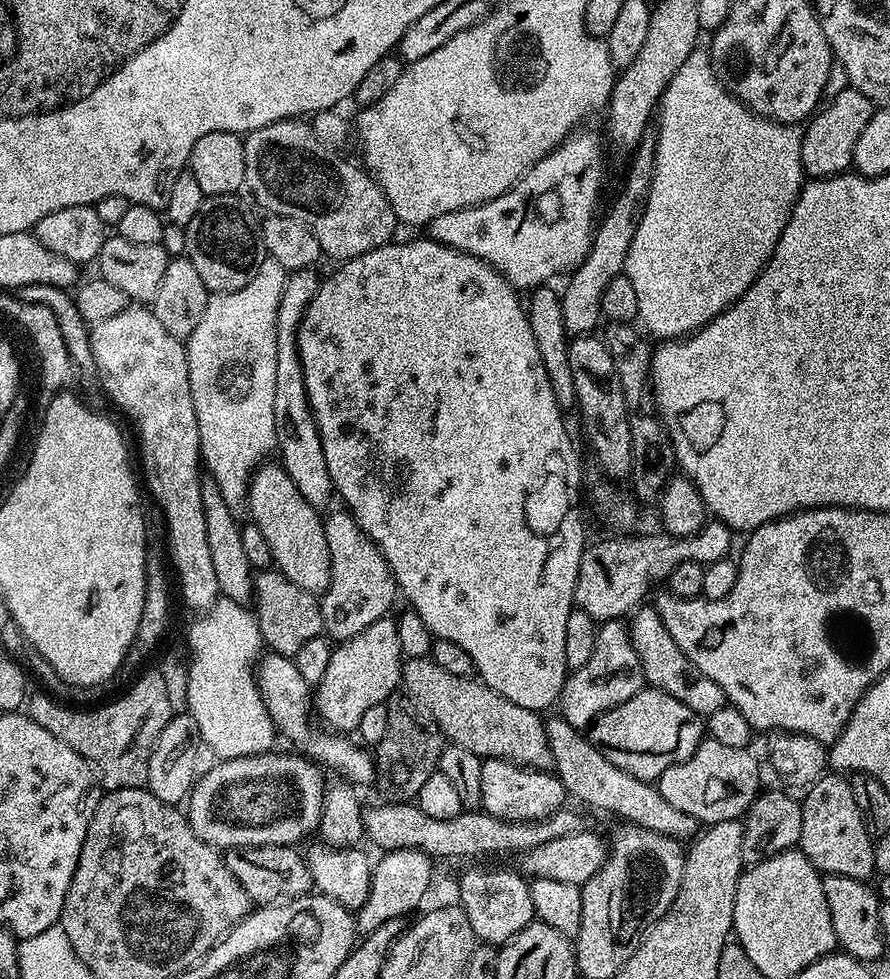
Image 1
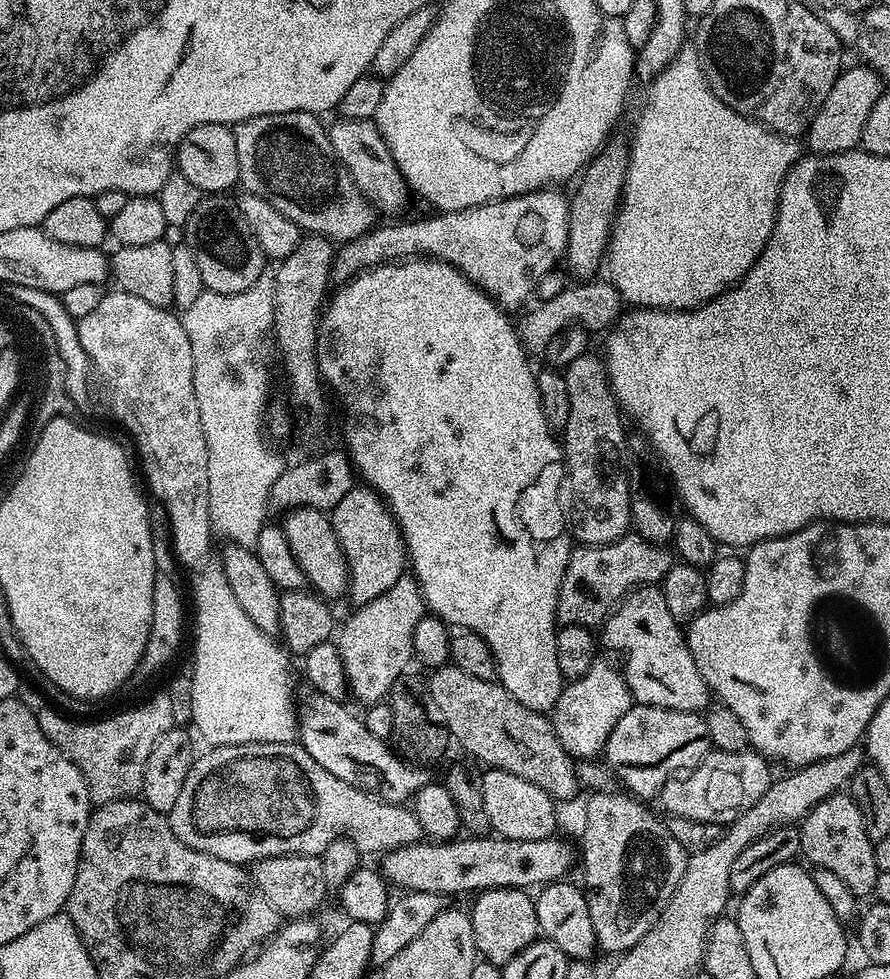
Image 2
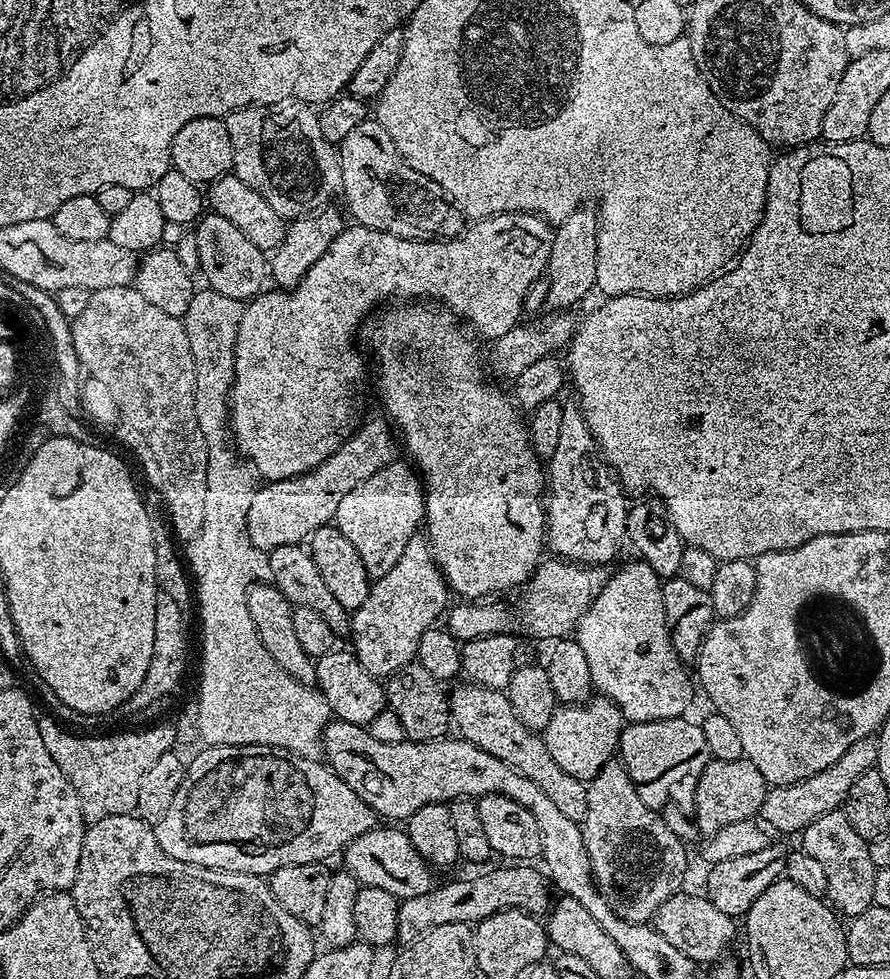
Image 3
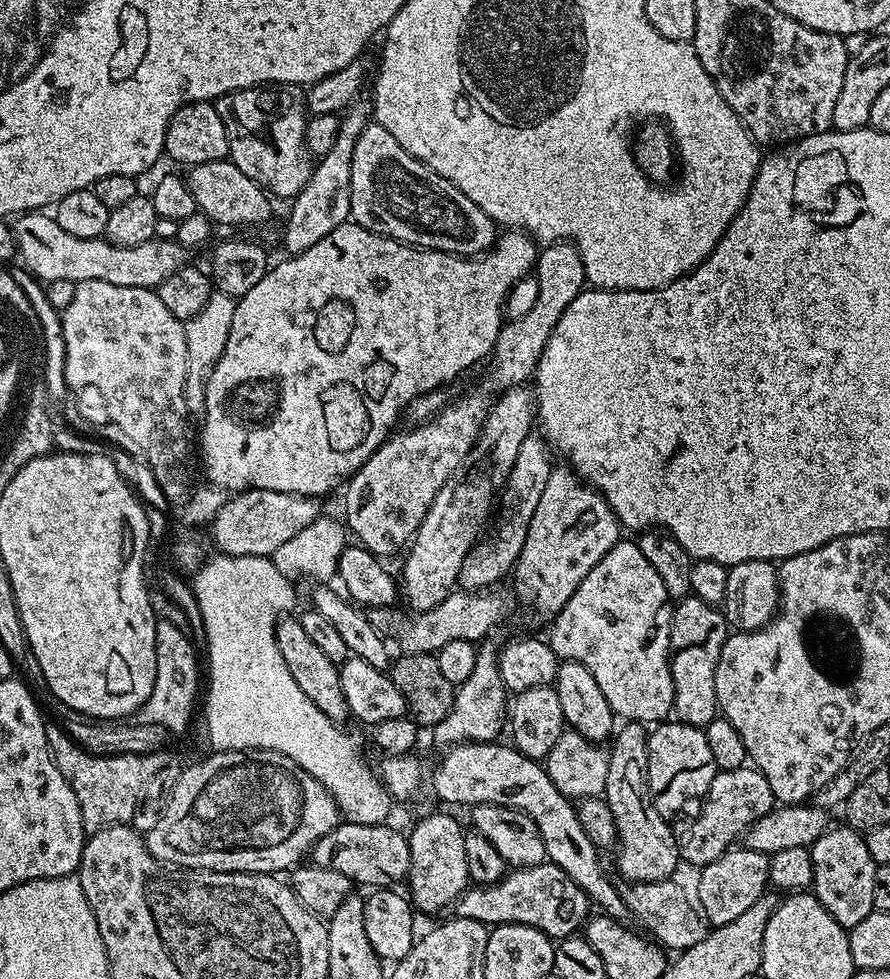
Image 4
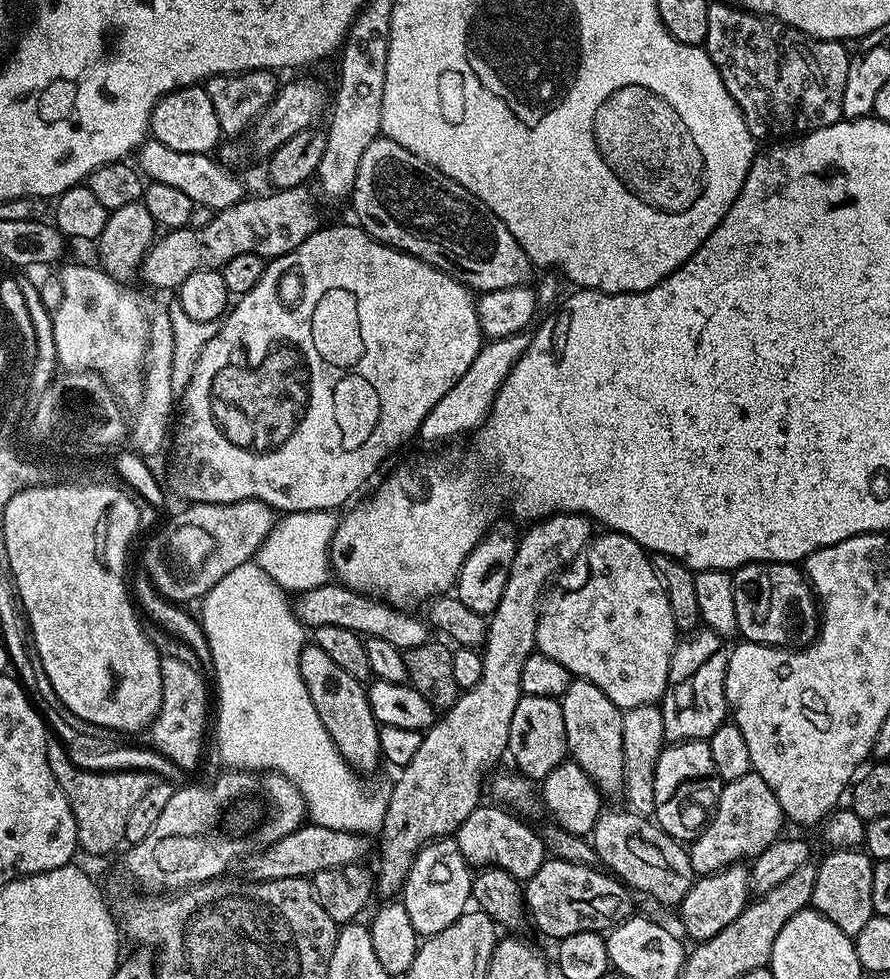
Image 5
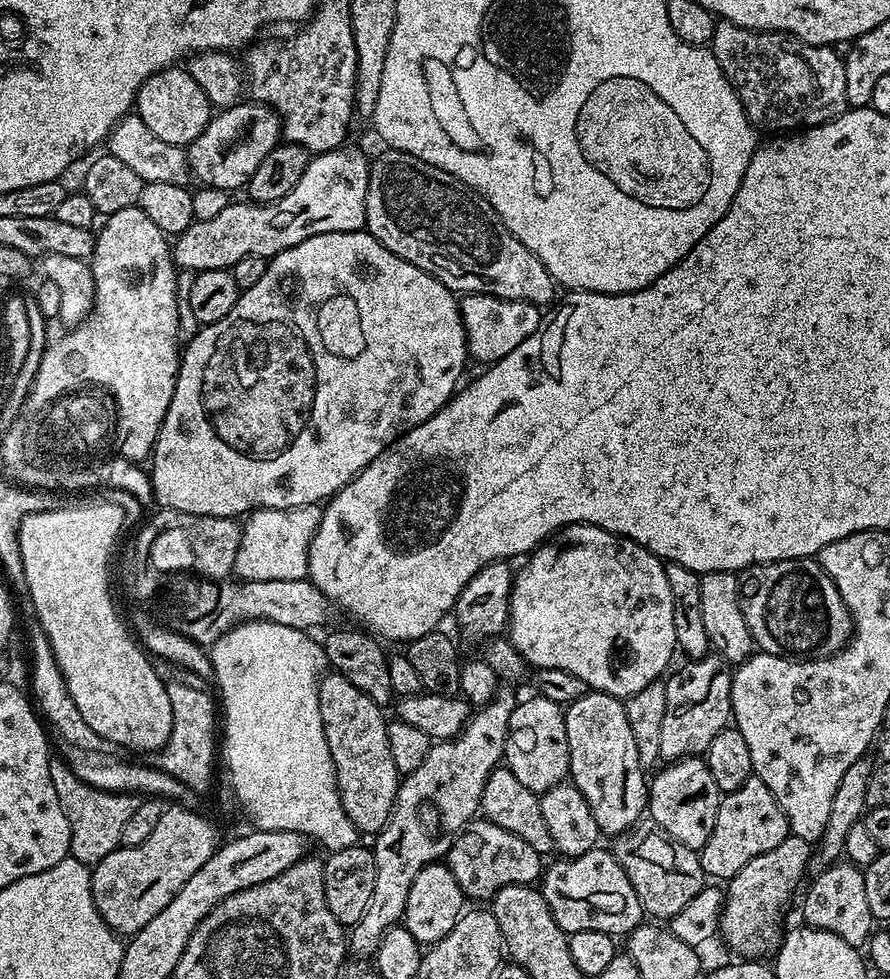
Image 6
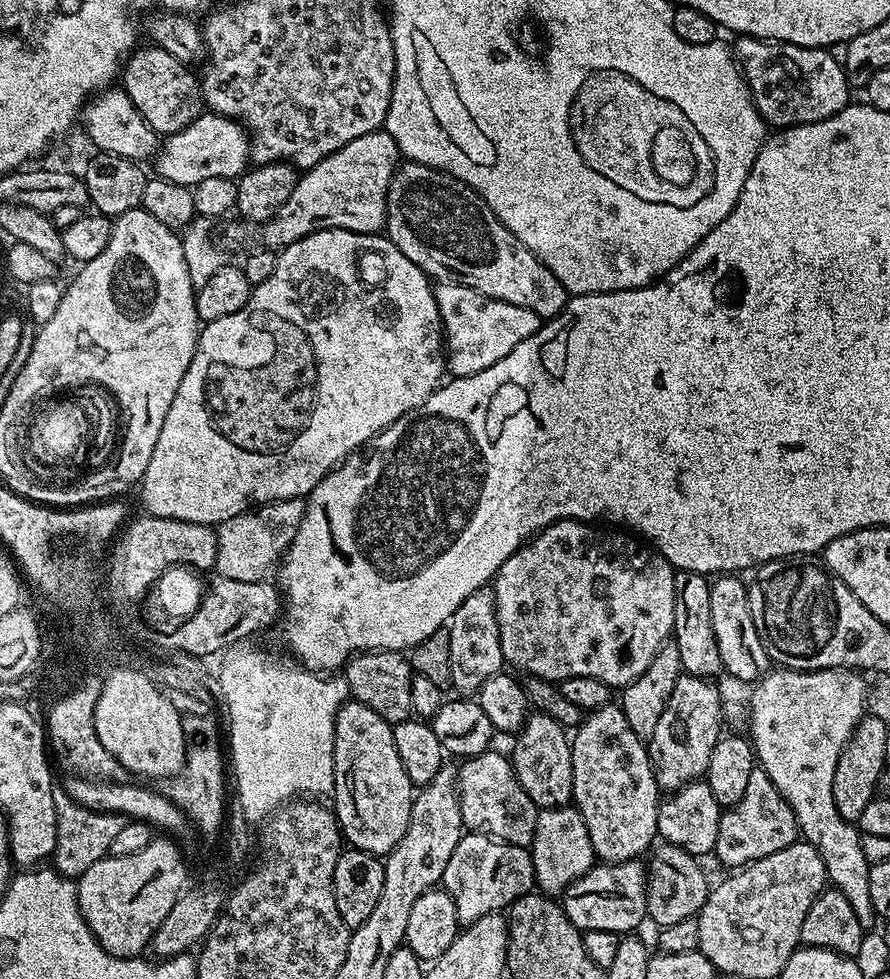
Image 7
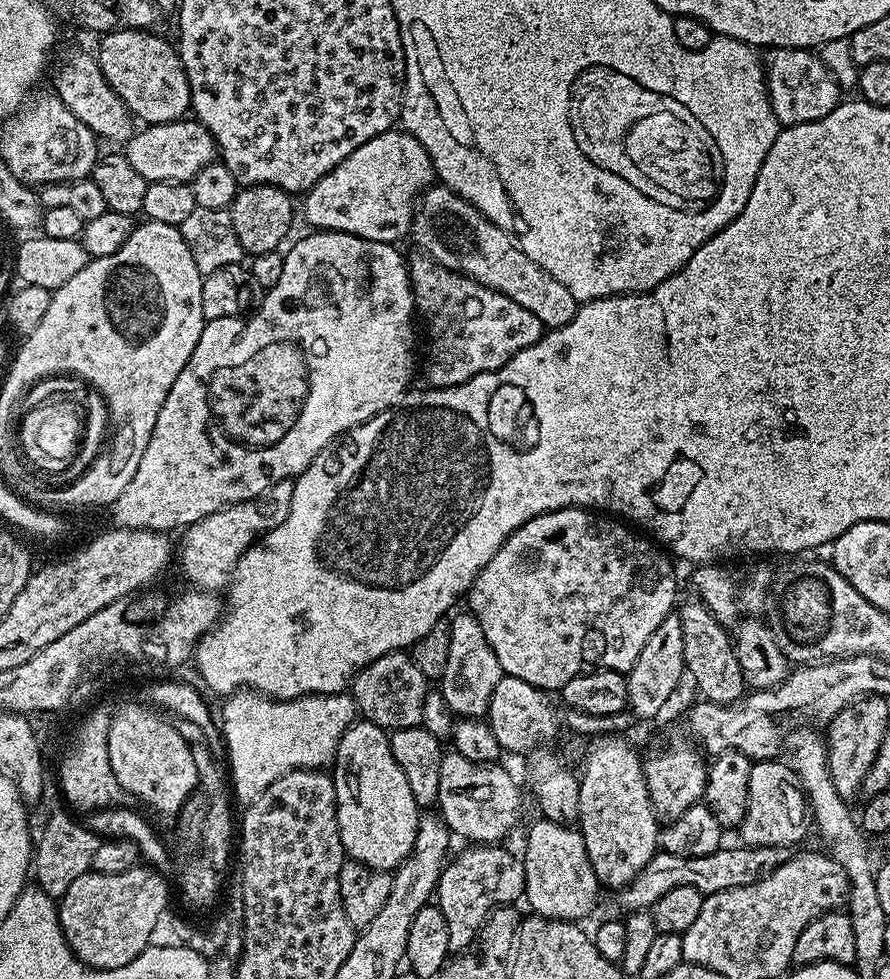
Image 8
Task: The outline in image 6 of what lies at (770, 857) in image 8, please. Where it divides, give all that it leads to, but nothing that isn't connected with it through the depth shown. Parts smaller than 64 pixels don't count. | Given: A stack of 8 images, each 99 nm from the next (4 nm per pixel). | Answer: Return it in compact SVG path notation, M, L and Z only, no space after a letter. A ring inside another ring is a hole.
M597 846L580 856L557 861L549 868L547 865L542 891L554 922L558 922L563 932L598 930L620 938L640 927L646 916L644 907L638 902L638 894L634 894L634 886L630 886L630 878L626 878L626 870L622 870L607 847Z

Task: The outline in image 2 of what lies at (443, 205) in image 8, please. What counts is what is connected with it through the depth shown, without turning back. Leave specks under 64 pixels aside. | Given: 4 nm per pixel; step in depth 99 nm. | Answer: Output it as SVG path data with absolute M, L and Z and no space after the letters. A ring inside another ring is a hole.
M337 119L336 125L328 128L328 137L337 160L350 174L358 190L369 200L377 213L400 212L408 204L410 189L404 183L404 175L396 169L392 155L388 153L379 130L372 120Z

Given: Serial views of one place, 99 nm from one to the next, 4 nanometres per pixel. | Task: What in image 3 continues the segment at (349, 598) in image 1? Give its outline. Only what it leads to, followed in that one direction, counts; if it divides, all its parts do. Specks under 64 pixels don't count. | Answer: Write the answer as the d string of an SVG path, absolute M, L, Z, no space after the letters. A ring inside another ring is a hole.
M387 464L382 470L370 474L370 478L358 482L354 490L342 498L336 511L336 528L350 538L372 578L384 576L386 570L394 567L394 562L402 558L402 550L406 550L406 542L418 535L425 519L426 485L417 469L405 464Z

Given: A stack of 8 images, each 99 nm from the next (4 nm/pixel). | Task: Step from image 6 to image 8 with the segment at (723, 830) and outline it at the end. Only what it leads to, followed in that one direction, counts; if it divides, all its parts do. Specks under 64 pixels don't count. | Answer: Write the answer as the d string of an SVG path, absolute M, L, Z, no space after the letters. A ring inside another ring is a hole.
M779 759L757 760L750 770L750 786L746 814L738 826L739 843L746 848L754 846L780 846L796 843L810 832L810 809L808 797L800 787L795 772Z

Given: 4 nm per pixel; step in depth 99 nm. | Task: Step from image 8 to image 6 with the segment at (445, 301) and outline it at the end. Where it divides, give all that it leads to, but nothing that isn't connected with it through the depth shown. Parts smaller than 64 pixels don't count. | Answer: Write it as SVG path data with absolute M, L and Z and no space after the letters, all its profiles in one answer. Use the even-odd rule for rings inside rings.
M464 294L459 297L460 313L466 330L468 355L473 361L481 360L481 365L491 366L497 360L506 358L530 334L539 330L542 323L541 309L525 300L503 300L497 296Z

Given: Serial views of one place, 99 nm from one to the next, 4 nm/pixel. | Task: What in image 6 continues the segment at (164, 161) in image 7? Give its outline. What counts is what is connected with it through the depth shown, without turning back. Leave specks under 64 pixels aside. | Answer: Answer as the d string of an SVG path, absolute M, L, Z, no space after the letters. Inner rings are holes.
M237 102L232 108L217 111L206 126L206 130L202 130L202 134L198 134L198 138L194 138L194 142L187 145L188 167L191 175L195 179L196 176L200 179L201 185L209 184L215 188L226 190L230 194L235 193L235 188L243 189L247 185L250 174L254 174L254 170L258 170L262 158L266 158L266 154L270 154L270 150L274 150L276 145L281 143L282 133L278 113L268 104L244 103Z

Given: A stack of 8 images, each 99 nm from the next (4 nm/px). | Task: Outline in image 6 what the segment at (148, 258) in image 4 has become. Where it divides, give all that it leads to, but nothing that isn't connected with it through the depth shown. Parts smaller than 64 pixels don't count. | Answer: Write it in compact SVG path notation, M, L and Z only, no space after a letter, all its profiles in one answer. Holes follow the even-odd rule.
M341 146L333 152L313 155L298 186L294 186L286 198L278 198L278 202L229 202L226 210L220 211L215 218L193 220L190 227L175 237L171 245L177 269L184 271L185 268L188 274L219 268L230 270L234 262L238 262L238 258L246 258L246 254L271 258L318 234L361 231L366 224L370 160L358 149L348 147Z

